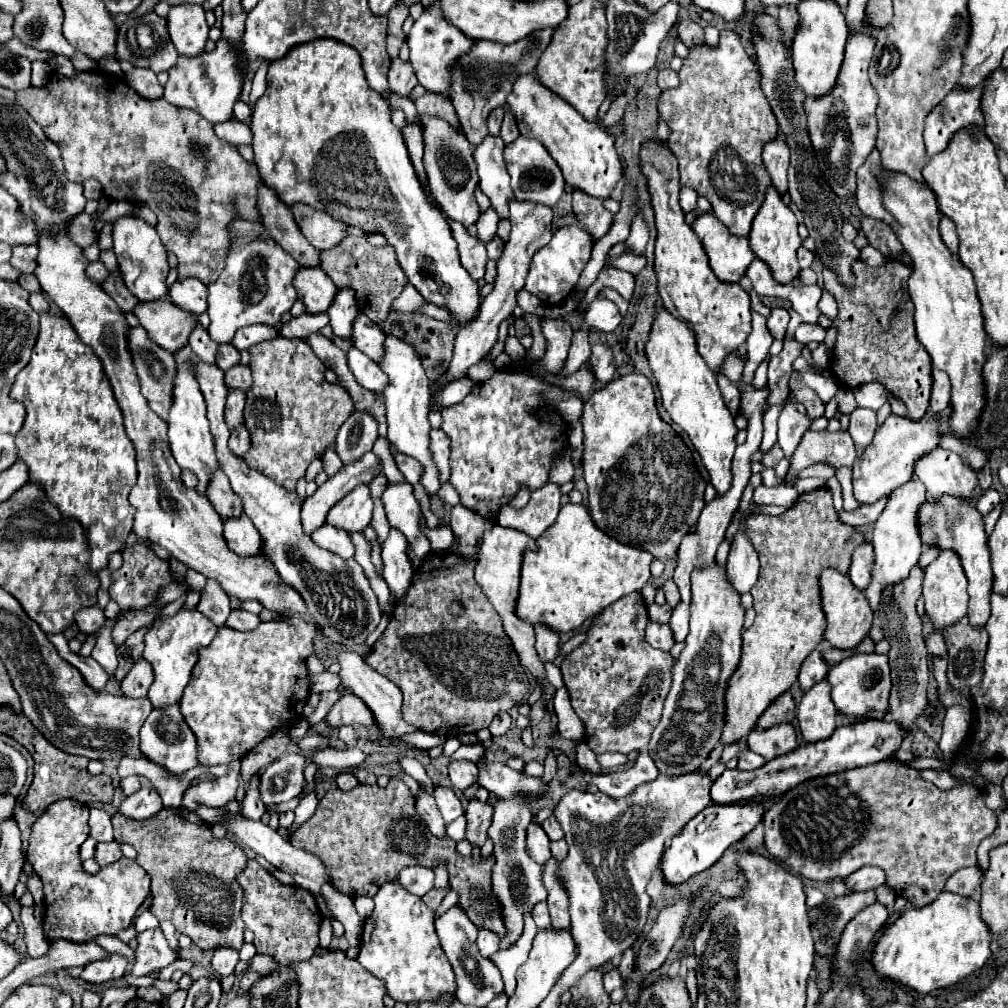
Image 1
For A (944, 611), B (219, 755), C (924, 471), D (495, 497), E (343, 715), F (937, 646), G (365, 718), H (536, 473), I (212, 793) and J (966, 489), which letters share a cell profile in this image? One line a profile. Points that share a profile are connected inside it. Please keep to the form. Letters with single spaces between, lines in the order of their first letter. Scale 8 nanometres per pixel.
A
B
C J
D H
E G
F
I

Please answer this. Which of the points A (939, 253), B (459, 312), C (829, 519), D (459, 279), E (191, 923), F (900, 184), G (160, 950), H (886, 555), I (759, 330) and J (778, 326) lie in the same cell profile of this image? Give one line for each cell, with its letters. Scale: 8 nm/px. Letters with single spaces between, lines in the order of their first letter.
A F
B D
C
E
G
H
I
J

